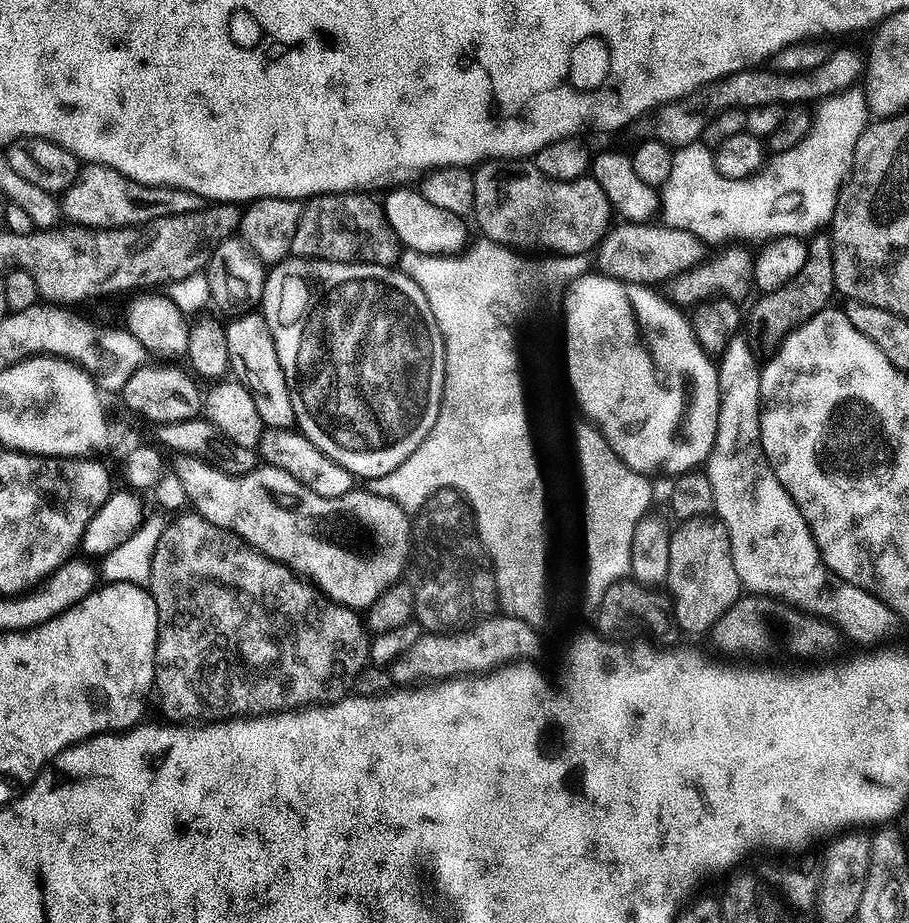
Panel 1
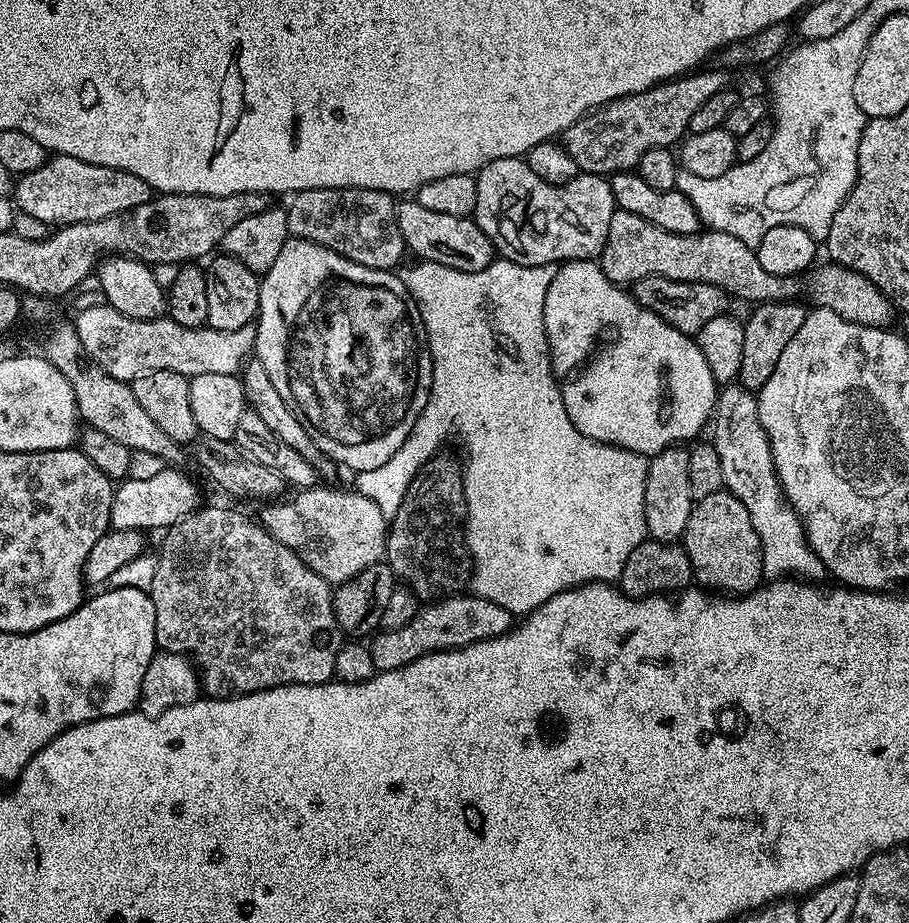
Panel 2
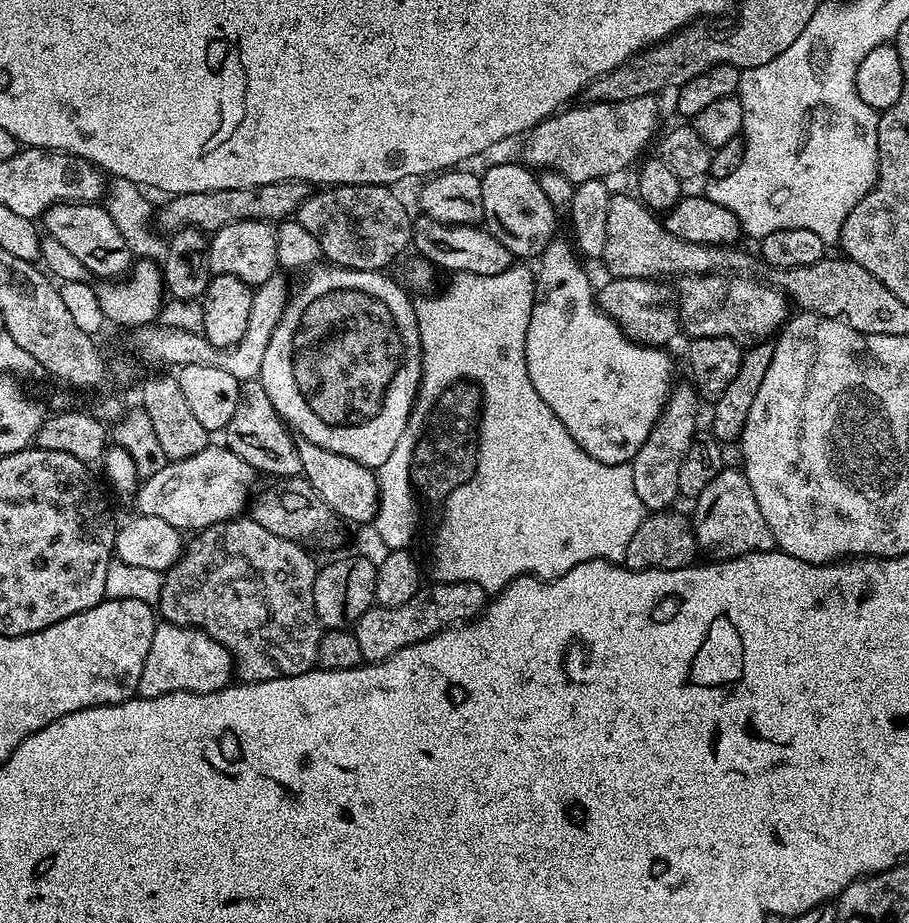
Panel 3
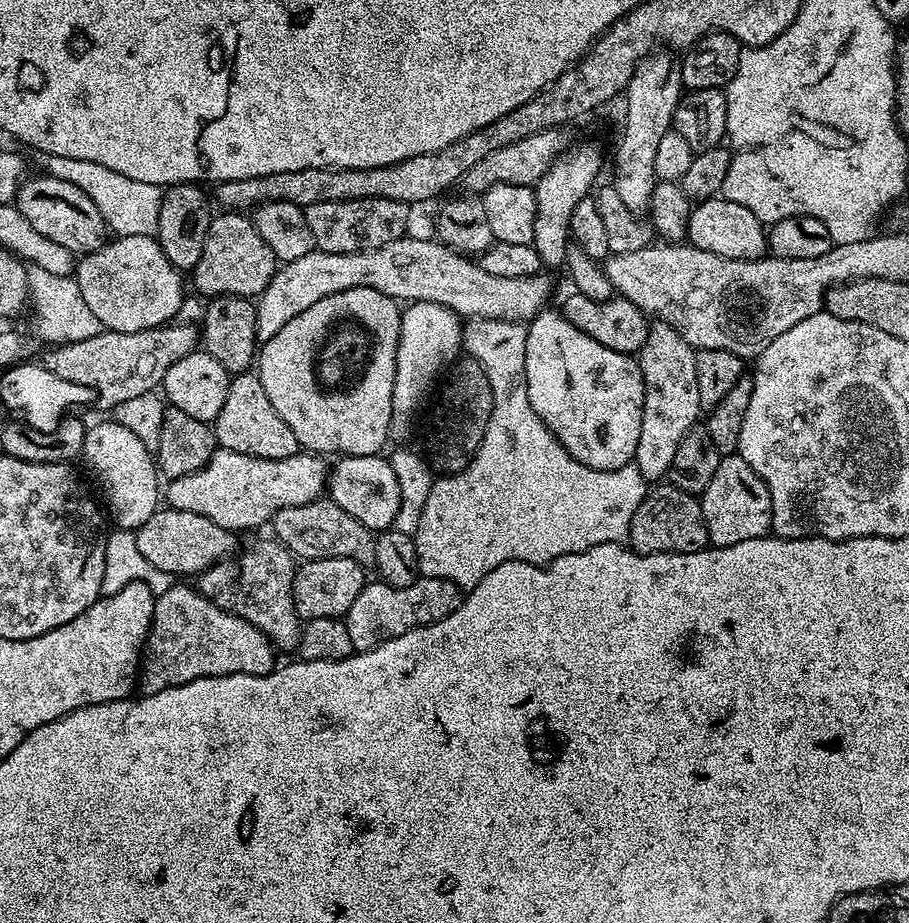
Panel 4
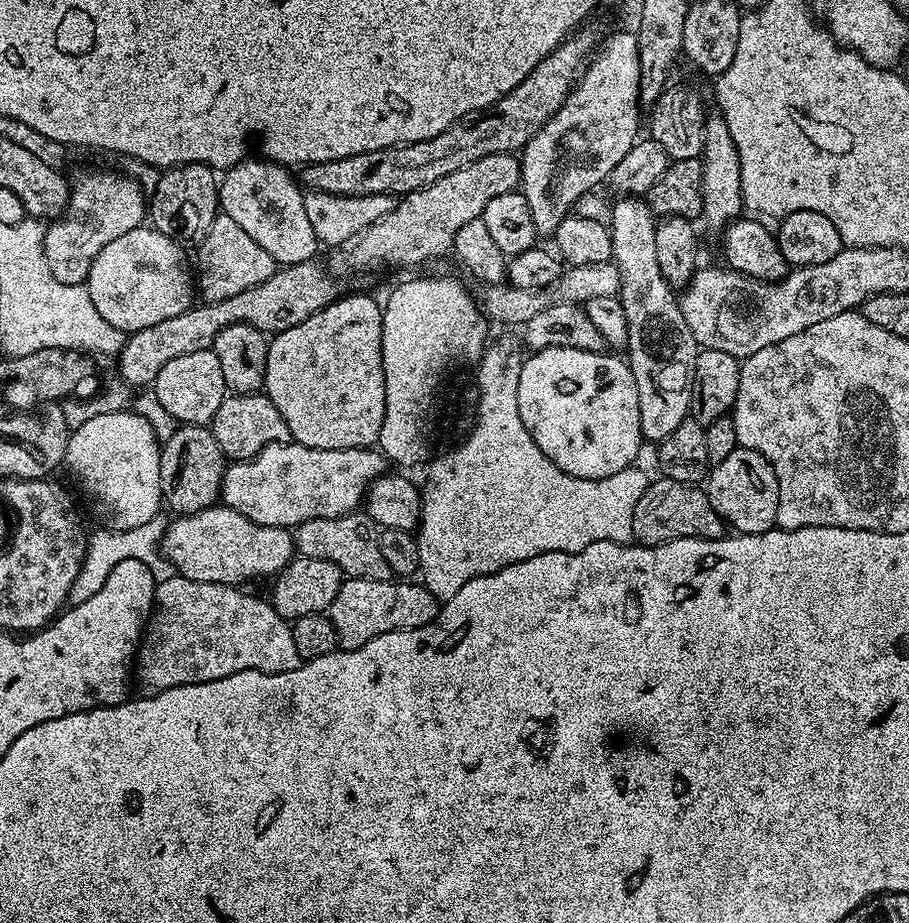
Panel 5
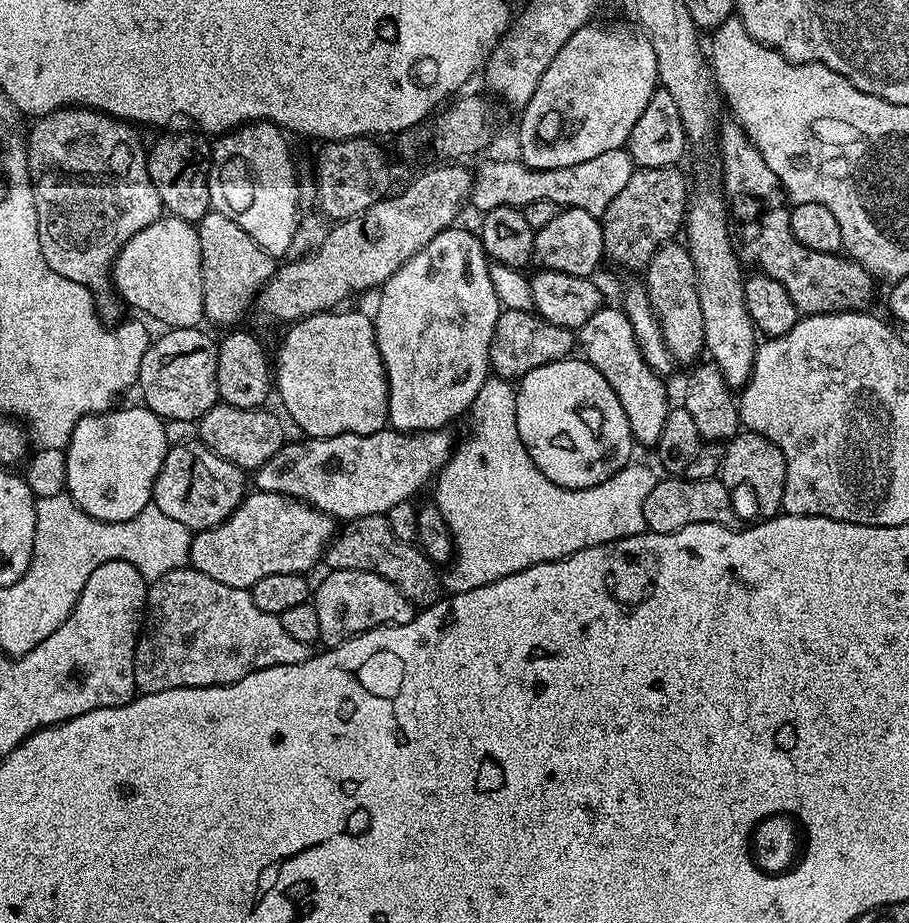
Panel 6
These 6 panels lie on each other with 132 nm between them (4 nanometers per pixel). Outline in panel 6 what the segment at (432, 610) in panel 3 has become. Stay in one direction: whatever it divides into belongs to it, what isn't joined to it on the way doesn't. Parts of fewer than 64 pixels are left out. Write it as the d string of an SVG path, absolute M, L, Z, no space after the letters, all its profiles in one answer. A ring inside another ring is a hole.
M337 568L327 574L329 576L317 588L315 585L310 596L310 603L318 616L318 640L324 648L336 648L342 642L369 632L372 628L405 624L416 616L416 605L411 604L394 585L378 574Z

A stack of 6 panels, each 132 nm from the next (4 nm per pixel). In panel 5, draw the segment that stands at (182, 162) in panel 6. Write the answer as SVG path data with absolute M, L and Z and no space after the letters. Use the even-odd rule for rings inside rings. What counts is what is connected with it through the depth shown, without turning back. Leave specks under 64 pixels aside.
M184 164L161 173L157 186L150 194L150 224L184 246L187 240L199 242L204 237L219 207L219 181L215 171L206 164Z

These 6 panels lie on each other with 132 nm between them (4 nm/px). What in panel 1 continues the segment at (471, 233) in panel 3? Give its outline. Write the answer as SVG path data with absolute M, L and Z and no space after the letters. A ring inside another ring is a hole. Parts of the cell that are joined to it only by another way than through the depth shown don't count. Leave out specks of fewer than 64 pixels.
M412 186L391 189L385 196L388 197L382 200L384 213L394 234L407 251L420 252L424 256L459 256L469 247L465 217L450 214L450 210L434 206L434 202L426 202L423 194Z

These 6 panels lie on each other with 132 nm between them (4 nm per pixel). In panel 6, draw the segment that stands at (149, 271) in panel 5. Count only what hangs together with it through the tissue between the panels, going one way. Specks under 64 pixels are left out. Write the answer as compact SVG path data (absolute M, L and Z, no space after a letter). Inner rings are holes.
M166 214L140 230L116 256L112 282L122 300L164 323L165 327L199 327L204 317L204 295L201 243L195 225Z

